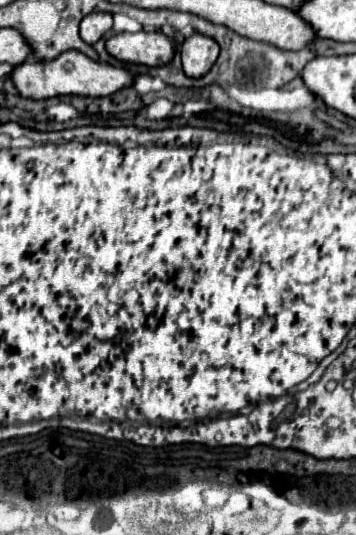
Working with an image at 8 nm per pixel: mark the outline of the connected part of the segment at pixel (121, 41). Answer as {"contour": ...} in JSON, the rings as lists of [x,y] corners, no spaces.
{"contour":[[[120,32],[106,40],[106,50],[120,62],[164,66],[174,56],[172,40],[162,32]]]}

